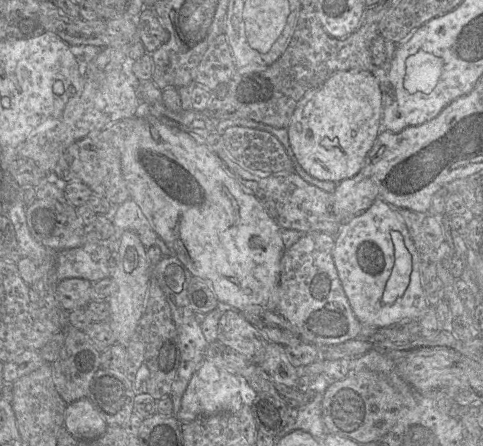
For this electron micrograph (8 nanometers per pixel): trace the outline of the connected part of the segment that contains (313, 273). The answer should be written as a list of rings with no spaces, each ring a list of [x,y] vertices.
[[[311,232],[311,233],[306,233],[305,236],[301,238],[297,243],[295,243],[290,250],[285,251],[281,259],[281,273],[280,273],[279,284],[277,286],[277,312],[282,316],[284,316],[294,327],[298,329],[301,336],[303,337],[303,341],[312,343],[317,347],[334,346],[352,339],[367,340],[370,341],[371,343],[380,342],[384,340],[388,340],[392,342],[392,340],[388,338],[384,338],[382,333],[378,333],[380,328],[366,326],[362,324],[354,315],[349,300],[339,280],[337,269],[335,267],[335,263],[333,259],[334,246],[335,246],[334,236],[322,232]]]

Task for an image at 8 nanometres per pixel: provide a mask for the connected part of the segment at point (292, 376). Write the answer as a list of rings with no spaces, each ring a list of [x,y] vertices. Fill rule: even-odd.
[[[269,343],[266,351],[266,359],[263,363],[256,363],[261,366],[273,379],[287,387],[296,387],[301,376],[301,368],[291,362],[285,346],[277,343]]]

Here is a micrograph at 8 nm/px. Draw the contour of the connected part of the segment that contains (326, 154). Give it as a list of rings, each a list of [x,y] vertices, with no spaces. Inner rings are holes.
[[[340,71],[299,101],[288,127],[294,155],[312,177],[340,183],[356,176],[382,129],[383,95],[370,71]]]

